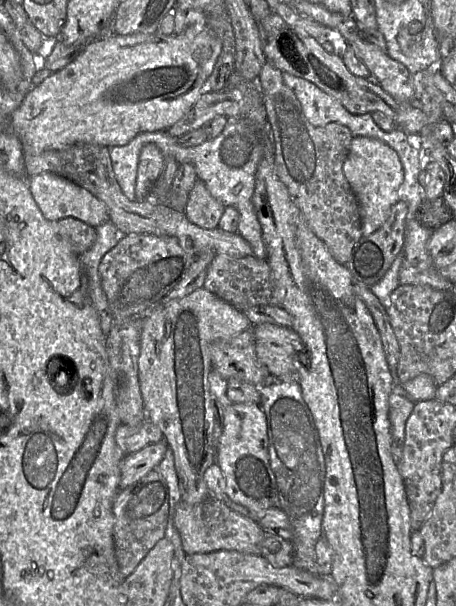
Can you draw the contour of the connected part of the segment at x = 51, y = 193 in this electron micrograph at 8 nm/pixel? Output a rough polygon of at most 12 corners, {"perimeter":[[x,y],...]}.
{"perimeter":[[53,173],[27,178],[46,219],[75,218],[94,228],[106,205]]}

